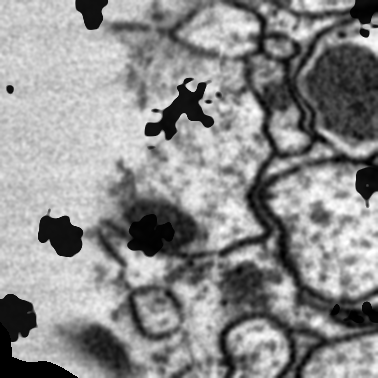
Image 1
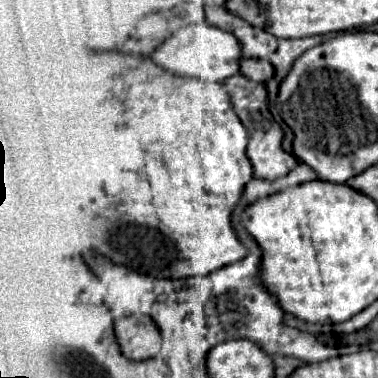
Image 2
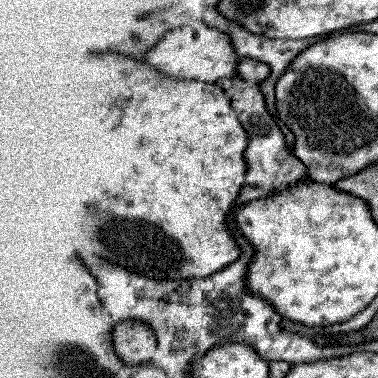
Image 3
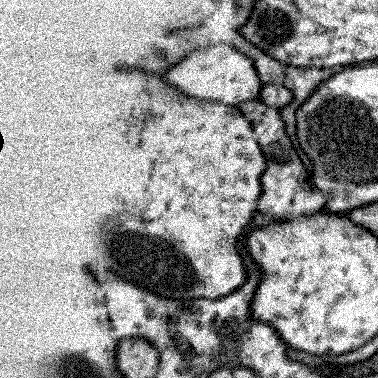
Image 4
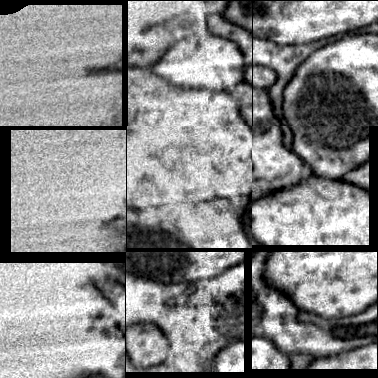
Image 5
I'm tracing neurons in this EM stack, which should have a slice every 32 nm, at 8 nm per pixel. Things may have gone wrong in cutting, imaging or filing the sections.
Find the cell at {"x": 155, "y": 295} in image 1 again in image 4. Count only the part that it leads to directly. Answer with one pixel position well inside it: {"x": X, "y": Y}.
{"x": 137, "y": 360}

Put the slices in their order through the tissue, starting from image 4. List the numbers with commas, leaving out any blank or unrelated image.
4, 3, 5, 2, 1

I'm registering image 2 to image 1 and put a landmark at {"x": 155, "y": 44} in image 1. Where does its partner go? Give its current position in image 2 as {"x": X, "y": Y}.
{"x": 136, "y": 67}

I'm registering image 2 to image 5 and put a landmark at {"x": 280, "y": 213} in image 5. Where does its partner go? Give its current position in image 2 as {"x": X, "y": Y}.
{"x": 277, "y": 216}

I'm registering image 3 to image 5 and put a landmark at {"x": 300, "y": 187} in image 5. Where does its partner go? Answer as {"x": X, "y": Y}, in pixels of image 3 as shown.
{"x": 298, "y": 191}

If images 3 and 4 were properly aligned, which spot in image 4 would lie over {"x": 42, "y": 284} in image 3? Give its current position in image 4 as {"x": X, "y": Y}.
{"x": 51, "y": 294}

